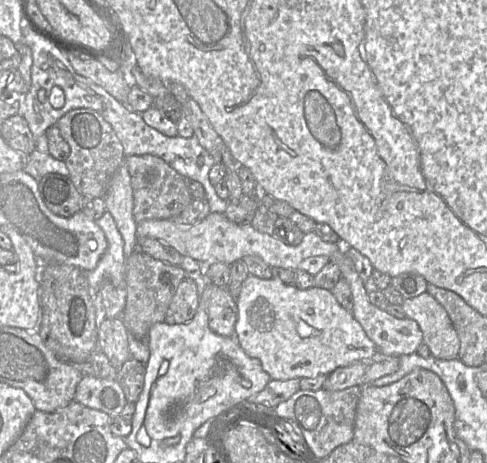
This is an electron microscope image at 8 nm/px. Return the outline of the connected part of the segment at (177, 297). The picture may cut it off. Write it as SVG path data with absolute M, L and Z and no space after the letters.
M185 277L180 284L168 307L165 323L184 324L193 319L199 306L199 296L194 280Z

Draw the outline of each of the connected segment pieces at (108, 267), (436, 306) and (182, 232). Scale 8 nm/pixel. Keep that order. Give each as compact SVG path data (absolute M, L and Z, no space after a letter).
M105 211L96 223L105 234L107 248L97 265L87 271L87 280L94 293L98 292L105 279L108 279L114 286L124 286L125 281L123 239L116 223L108 211Z
M428 292L405 299L406 317L415 320L432 355L441 360L458 358L460 339L445 308Z
M210 212L195 225L177 224L173 220L143 220L136 226L137 239L150 237L173 247L182 256L195 259L203 264L222 262L231 265L245 256L260 257L270 267L298 269L299 264L308 257L327 256L331 260L343 260L343 245L323 241L315 232L306 233L300 244L293 246L284 243L273 235L264 234L251 224L239 225L230 221L224 213Z

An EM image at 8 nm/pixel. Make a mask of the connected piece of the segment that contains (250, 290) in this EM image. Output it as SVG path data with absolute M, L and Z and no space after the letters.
M249 274L242 284L236 304L238 317L234 337L248 356L260 360L264 371L273 380L329 375L339 367L360 361L373 361L378 357L376 345L354 318L353 313L344 309L330 290L316 286L300 289L275 278L262 279Z

